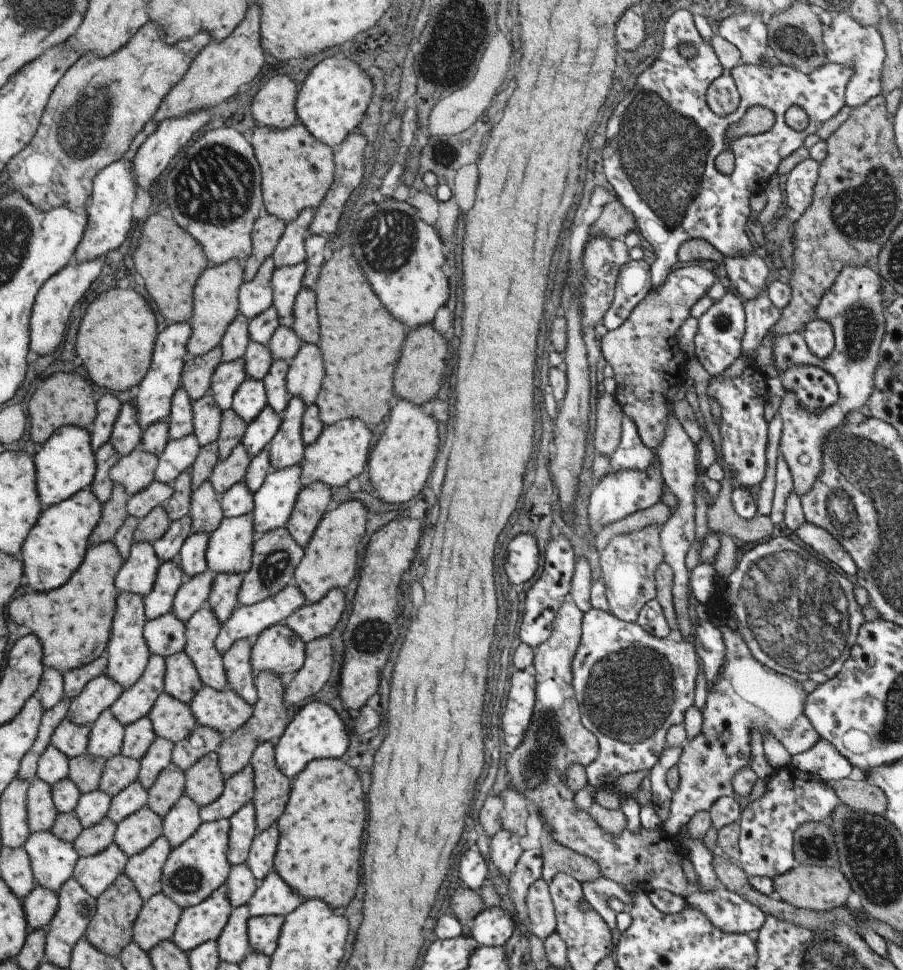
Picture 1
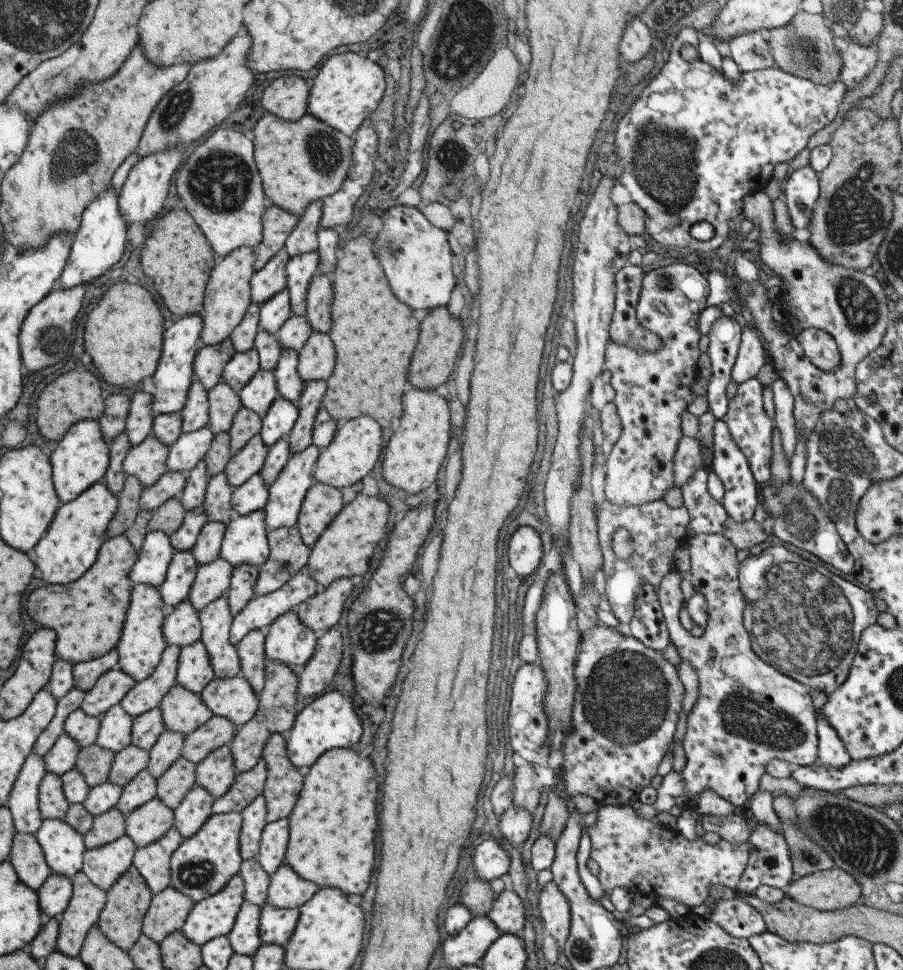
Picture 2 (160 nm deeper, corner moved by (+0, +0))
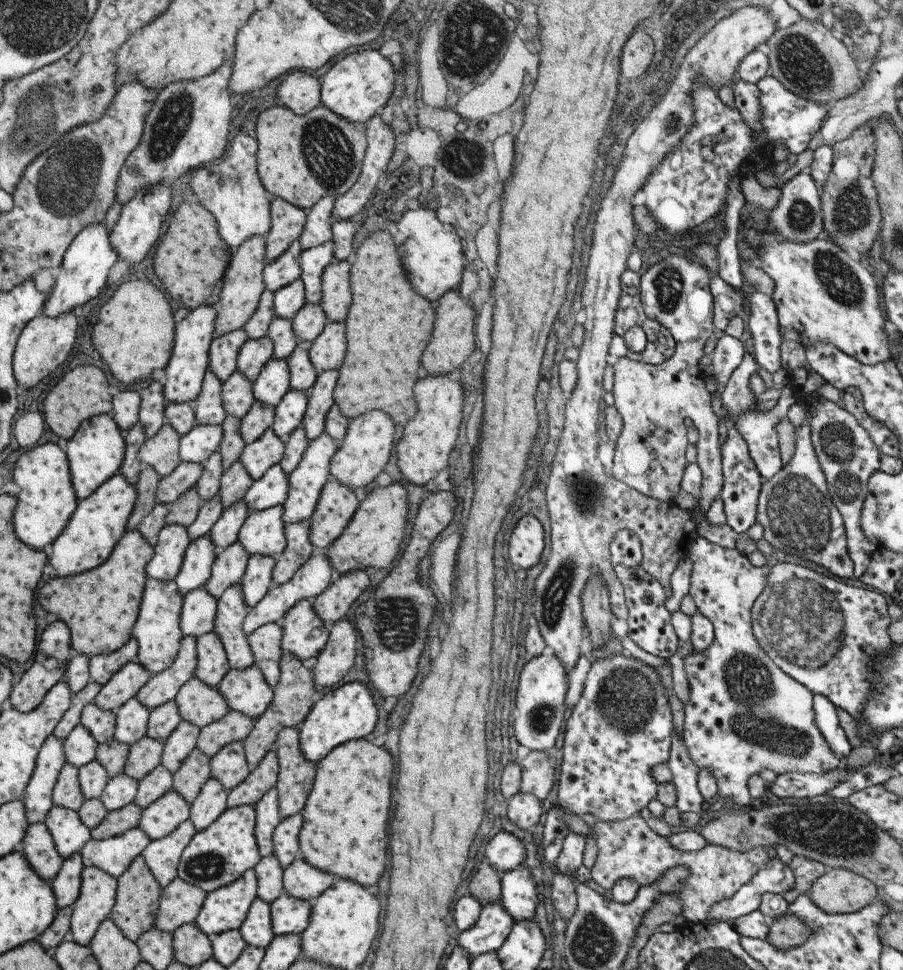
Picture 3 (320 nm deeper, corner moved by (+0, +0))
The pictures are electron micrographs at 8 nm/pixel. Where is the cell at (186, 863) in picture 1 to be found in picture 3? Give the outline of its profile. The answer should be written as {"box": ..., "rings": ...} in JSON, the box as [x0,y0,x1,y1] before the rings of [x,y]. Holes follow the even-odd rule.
{"box":[177,805,261,893],"rings":[[[254,805],[226,808],[207,828],[197,831],[183,848],[178,860],[177,877],[205,893],[231,884],[247,869],[252,869],[261,857],[254,826]]]}

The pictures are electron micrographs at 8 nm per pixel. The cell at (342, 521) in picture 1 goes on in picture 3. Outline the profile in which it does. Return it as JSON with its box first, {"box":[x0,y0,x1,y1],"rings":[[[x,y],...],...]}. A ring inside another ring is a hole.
{"box":[323,482,407,575],"rings":[[[391,482],[384,487],[376,486],[365,500],[359,502],[343,532],[326,550],[323,550],[330,560],[333,575],[344,575],[346,572],[359,569],[375,571],[387,566],[399,550],[401,534],[405,532],[403,530],[405,518],[407,518],[407,492],[401,483]]]}

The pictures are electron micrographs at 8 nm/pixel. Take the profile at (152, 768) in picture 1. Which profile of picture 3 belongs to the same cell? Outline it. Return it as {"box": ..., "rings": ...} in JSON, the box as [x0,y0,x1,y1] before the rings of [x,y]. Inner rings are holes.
{"box":[160,721,200,774],"rings":[[[181,721],[163,741],[160,764],[171,774],[180,766],[185,757],[195,748],[200,728],[193,723]]]}

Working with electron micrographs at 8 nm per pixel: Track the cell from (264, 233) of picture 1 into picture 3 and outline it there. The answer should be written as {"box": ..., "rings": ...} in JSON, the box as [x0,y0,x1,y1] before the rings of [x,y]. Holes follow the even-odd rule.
{"box":[264,198,305,261],"rings":[[[272,198],[269,204],[269,231],[264,237],[265,260],[273,261],[278,258],[291,242],[294,242],[301,234],[301,228],[305,224],[305,211],[297,206]]]}

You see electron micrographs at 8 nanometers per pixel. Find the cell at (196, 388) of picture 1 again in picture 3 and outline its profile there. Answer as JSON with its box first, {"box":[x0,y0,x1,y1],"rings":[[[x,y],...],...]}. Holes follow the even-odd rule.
{"box":[207,330,247,383],"rings":[[[235,330],[229,334],[216,335],[207,350],[207,370],[223,383],[237,366],[237,354],[247,341],[243,330]]]}

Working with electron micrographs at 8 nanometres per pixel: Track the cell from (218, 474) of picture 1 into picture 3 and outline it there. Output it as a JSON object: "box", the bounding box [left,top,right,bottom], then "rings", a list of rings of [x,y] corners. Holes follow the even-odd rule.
{"box":[239,428,284,481],"rings":[[[267,428],[258,440],[246,444],[239,456],[249,478],[255,481],[263,476],[267,468],[279,463],[283,456],[284,439],[277,438],[271,428]]]}

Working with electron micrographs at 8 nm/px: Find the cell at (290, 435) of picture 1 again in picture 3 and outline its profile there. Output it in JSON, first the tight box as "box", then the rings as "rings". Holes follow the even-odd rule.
{"box":[300,370,338,441],"rings":[[[338,370],[317,373],[315,382],[307,392],[307,403],[300,426],[308,441],[323,433],[323,420],[327,410],[333,405],[333,388],[337,382]]]}

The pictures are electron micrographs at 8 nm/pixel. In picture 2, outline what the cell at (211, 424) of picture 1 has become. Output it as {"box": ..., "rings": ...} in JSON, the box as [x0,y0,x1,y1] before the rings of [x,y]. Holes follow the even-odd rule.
{"box":[208,381,242,434],"rings":[[[219,381],[208,390],[208,424],[213,434],[227,431],[242,404],[238,394]]]}

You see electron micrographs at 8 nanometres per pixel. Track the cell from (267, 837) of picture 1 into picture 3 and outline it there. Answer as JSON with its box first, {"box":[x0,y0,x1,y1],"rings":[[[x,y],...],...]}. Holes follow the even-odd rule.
{"box":[272,812,301,870],"rings":[[[301,812],[284,818],[272,832],[272,854],[279,861],[282,870],[300,856],[298,834],[301,830]]]}

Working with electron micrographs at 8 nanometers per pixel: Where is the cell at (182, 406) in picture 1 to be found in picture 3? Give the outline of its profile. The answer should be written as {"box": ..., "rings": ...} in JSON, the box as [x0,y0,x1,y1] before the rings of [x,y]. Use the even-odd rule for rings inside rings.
{"box":[193,370,226,425],"rings":[[[207,370],[201,378],[201,390],[193,402],[195,425],[221,425],[226,418],[221,408],[221,382]]]}

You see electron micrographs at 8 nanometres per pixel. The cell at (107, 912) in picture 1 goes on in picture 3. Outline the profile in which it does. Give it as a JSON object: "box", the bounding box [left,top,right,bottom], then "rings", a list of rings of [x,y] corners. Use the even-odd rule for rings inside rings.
{"box":[108,856,161,942],"rings":[[[136,856],[123,874],[116,878],[116,897],[108,918],[117,925],[123,936],[126,936],[129,941],[135,942],[138,936],[154,926],[161,892],[160,884],[151,874],[143,857]]]}

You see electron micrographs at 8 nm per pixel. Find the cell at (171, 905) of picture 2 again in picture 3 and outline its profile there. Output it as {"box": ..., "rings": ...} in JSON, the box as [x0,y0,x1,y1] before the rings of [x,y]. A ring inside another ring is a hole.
{"box":[154,877,206,933],"rings":[[[175,877],[162,888],[154,926],[172,933],[182,924],[193,923],[205,897],[206,893],[199,887]]]}

